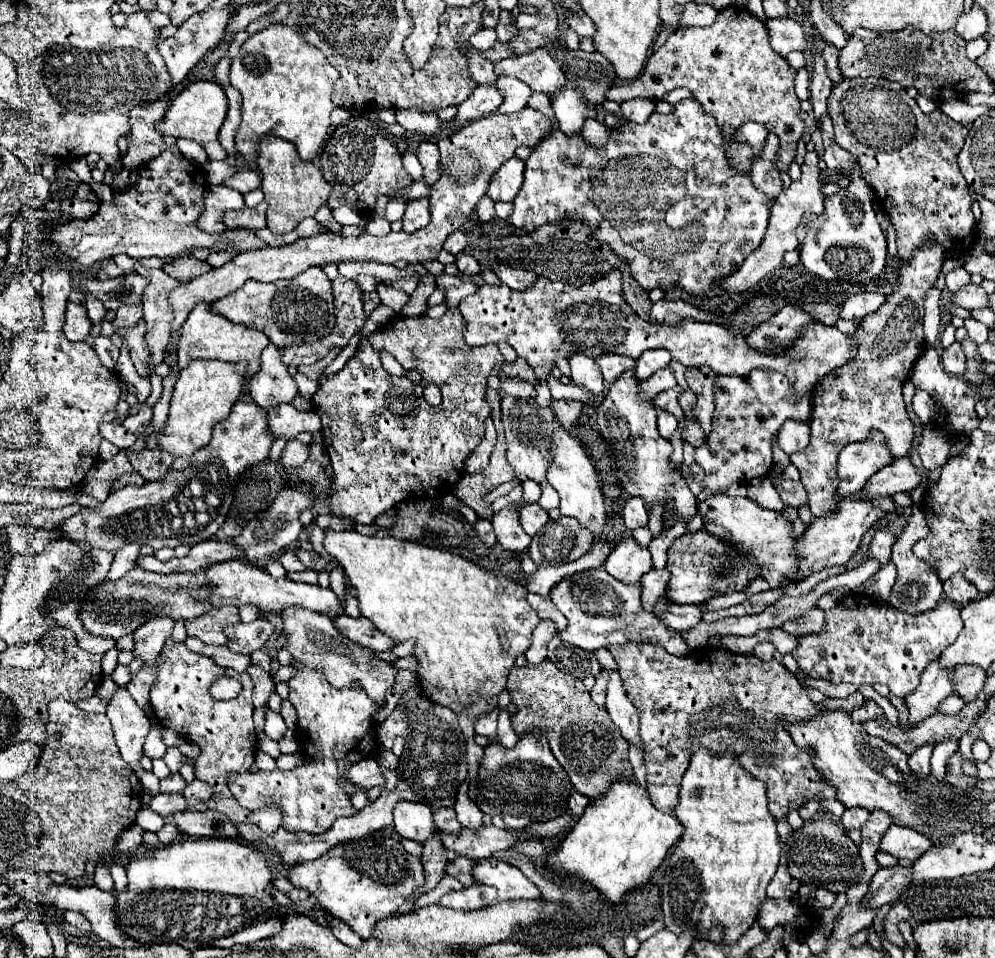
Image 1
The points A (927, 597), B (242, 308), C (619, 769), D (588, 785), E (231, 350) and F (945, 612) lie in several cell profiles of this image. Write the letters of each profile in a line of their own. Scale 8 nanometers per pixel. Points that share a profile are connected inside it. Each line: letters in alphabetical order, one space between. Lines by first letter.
A
B
C D
E
F

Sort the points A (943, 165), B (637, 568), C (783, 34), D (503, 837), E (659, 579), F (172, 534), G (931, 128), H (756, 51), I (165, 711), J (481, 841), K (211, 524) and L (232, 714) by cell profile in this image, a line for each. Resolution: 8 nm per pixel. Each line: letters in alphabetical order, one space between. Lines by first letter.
A G
B
C
D J
E
F K
H
I L

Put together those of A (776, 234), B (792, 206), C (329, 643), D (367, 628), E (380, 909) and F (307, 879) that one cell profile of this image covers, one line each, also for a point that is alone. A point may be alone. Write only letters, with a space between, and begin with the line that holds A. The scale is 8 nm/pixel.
A B
C
D
E F

